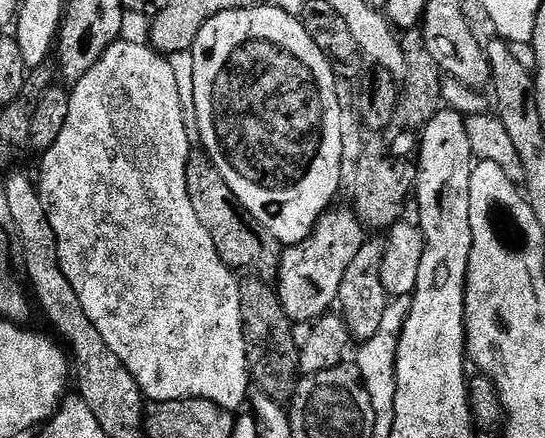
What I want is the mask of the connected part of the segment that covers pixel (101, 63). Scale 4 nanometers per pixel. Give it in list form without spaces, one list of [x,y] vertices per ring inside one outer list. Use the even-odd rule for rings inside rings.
[[[122,41],[112,43],[107,49],[107,53],[103,53],[103,57],[99,57],[99,61],[95,61],[95,65],[91,65],[87,77],[83,77],[77,83],[72,84],[69,96],[70,112],[67,116],[66,125],[64,125],[62,133],[59,134],[59,139],[51,145],[49,151],[40,156],[41,179],[39,178],[39,190],[43,201],[43,209],[47,213],[47,221],[51,221],[51,229],[55,229],[59,265],[63,269],[63,277],[67,277],[67,281],[71,281],[71,289],[75,289],[75,297],[79,297],[79,305],[83,305],[83,313],[87,313],[87,317],[91,317],[91,325],[95,325],[95,329],[99,329],[99,333],[103,336],[103,341],[107,341],[107,349],[111,349],[111,353],[115,353],[115,357],[119,357],[119,361],[123,361],[123,365],[129,370],[131,377],[135,377],[135,381],[146,400],[162,403],[163,401],[179,401],[180,399],[206,399],[215,405],[219,405],[225,411],[237,413],[244,408],[241,407],[244,403],[246,406],[247,396],[250,394],[249,387],[251,389],[251,376],[249,374],[249,362],[247,361],[247,349],[245,348],[245,334],[243,333],[243,317],[241,316],[241,302],[239,301],[241,284],[233,268],[228,267],[219,257],[219,253],[215,249],[215,241],[211,241],[211,233],[207,233],[207,229],[203,229],[203,225],[199,222],[199,216],[196,215],[195,209],[191,206],[191,197],[187,193],[187,165],[191,154],[189,131],[191,135],[191,127],[190,124],[189,127],[185,124],[187,107],[186,104],[185,107],[181,104],[181,87],[177,84],[177,75],[173,72],[173,67],[169,63],[172,62],[162,55],[160,51],[153,50],[152,46],[129,44]]]

